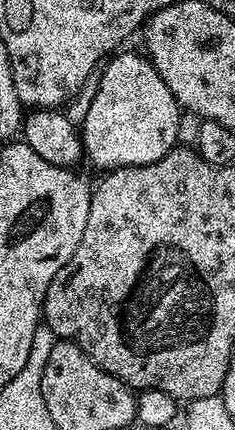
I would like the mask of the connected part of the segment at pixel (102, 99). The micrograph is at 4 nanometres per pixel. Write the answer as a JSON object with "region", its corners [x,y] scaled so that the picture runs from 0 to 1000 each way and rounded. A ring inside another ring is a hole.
{"region":[[[502,121],[447,147],[451,165],[430,165],[421,205],[383,233],[370,270],[340,286],[349,337],[374,360],[374,377],[421,386],[421,398],[506,395],[519,386],[626,386],[681,372],[740,347],[757,321],[753,302],[766,277],[766,249],[715,195],[681,186],[681,167],[638,144],[617,123],[519,126]]]}

